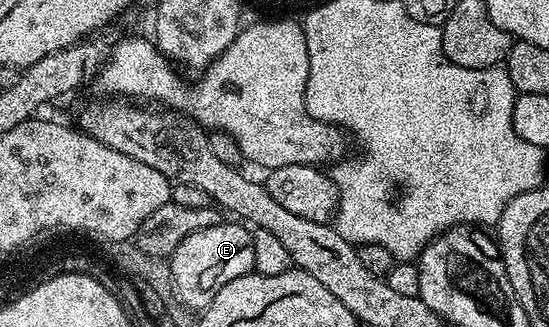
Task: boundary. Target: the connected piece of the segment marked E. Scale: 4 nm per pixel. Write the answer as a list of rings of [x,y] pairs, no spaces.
[[[221,223],[206,227],[206,231],[194,231],[194,235],[186,235],[186,239],[178,243],[170,258],[170,285],[179,304],[193,311],[203,310],[212,301],[212,296],[230,283],[230,279],[253,272],[252,233],[243,224],[232,224],[236,225]]]

